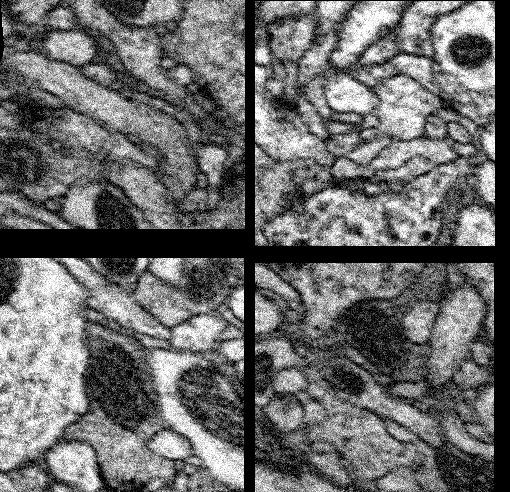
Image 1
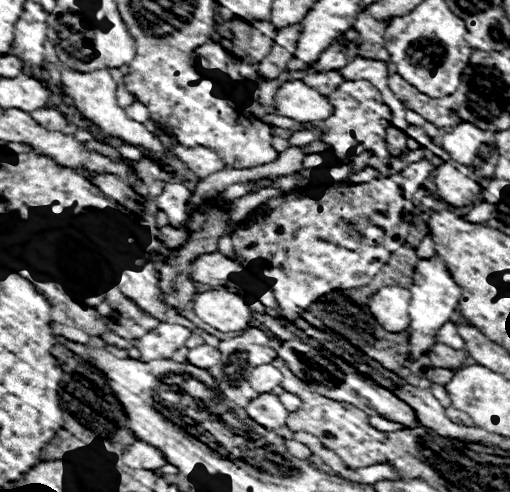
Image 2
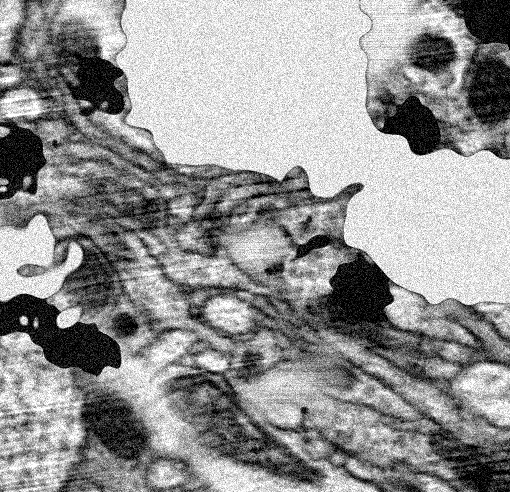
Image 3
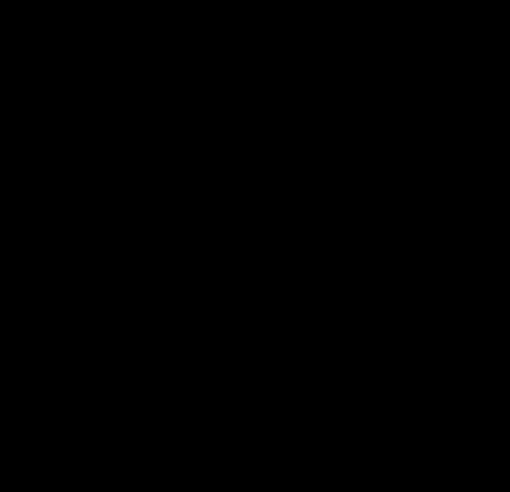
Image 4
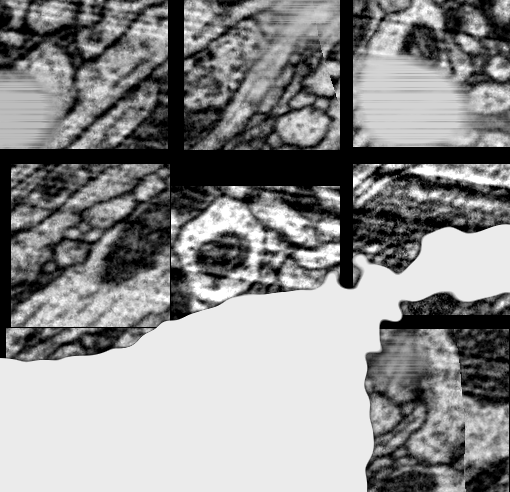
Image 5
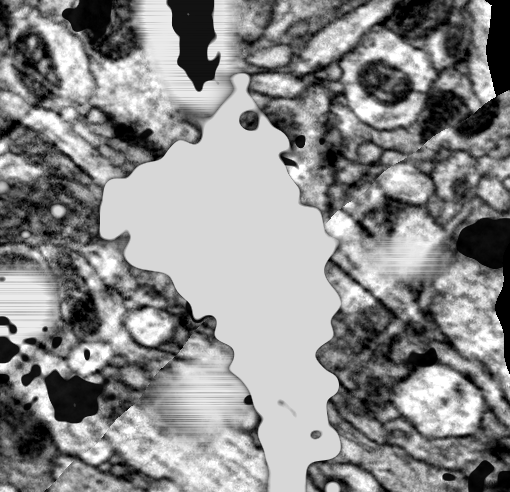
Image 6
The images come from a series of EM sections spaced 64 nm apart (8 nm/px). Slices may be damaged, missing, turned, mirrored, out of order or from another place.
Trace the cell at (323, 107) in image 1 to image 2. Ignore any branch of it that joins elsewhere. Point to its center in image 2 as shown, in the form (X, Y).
(267, 87)

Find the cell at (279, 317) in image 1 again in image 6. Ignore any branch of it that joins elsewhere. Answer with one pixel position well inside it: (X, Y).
(151, 328)

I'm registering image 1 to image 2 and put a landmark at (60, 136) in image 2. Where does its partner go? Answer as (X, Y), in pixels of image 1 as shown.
(105, 92)

